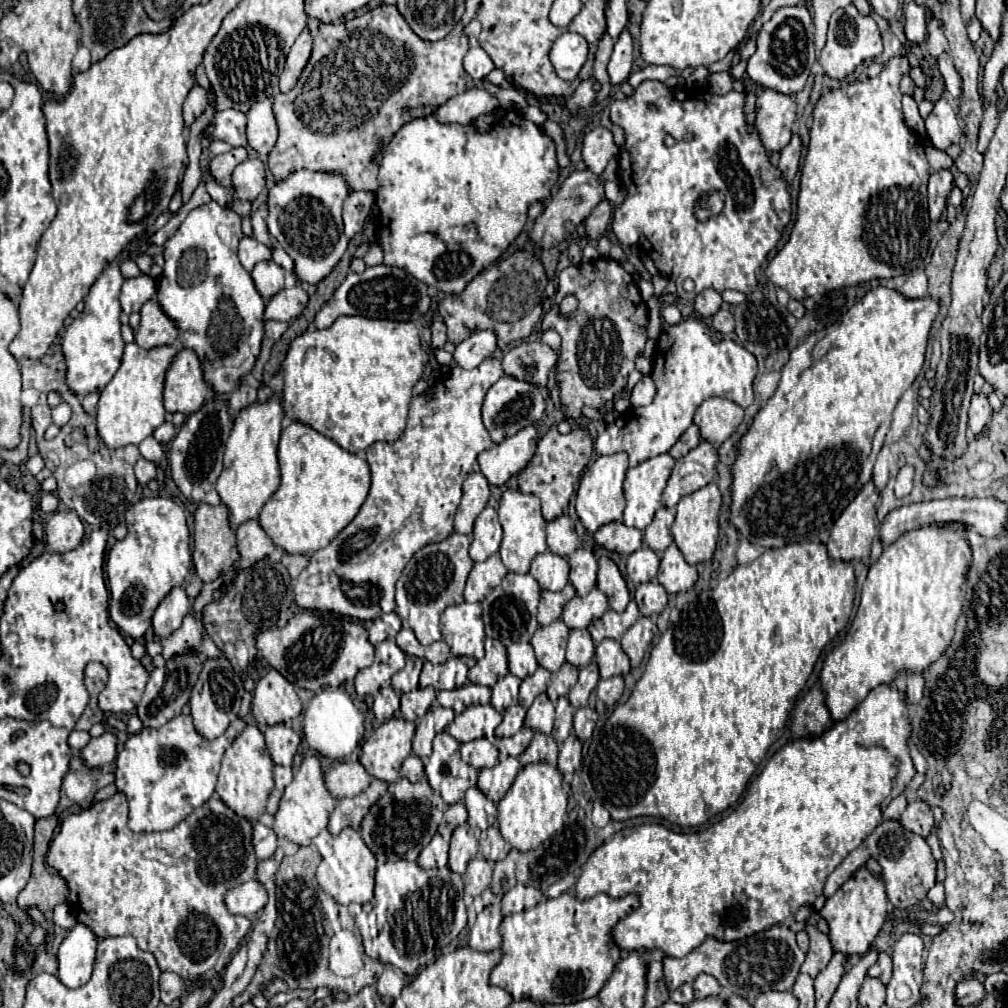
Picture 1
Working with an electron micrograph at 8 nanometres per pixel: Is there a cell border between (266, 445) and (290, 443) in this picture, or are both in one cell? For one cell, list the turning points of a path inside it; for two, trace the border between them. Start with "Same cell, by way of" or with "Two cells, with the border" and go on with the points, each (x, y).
Two cells, with the border (258, 518), (263, 505), (277, 491), (281, 482), (278, 444), (282, 429)

